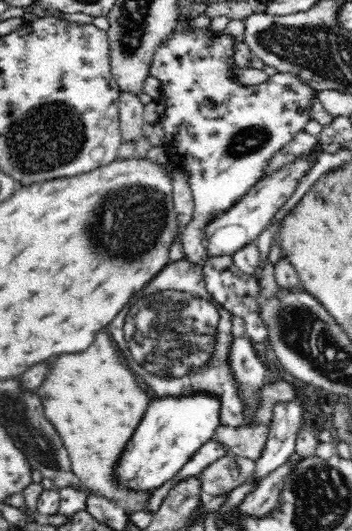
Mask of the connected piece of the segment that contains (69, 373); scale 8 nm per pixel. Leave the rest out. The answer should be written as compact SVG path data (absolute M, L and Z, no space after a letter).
M97 333L97 339L87 351L57 357L51 363L51 373L39 387L39 395L45 403L45 415L49 415L49 421L53 421L69 451L73 474L88 492L115 502L129 514L148 511L155 490L127 488L117 480L117 464L147 411L149 397L139 387L135 375L123 365L111 337Z

